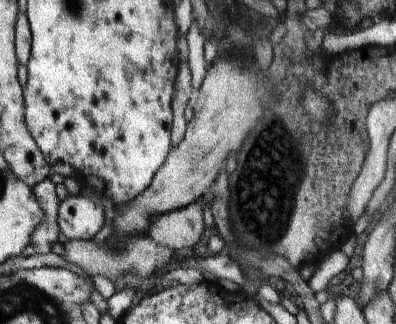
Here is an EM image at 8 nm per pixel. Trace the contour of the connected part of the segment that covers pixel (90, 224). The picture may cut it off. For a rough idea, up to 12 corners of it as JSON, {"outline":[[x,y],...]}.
{"outline":[[80,193],[59,204],[66,240],[92,240],[106,221],[97,197]]}

